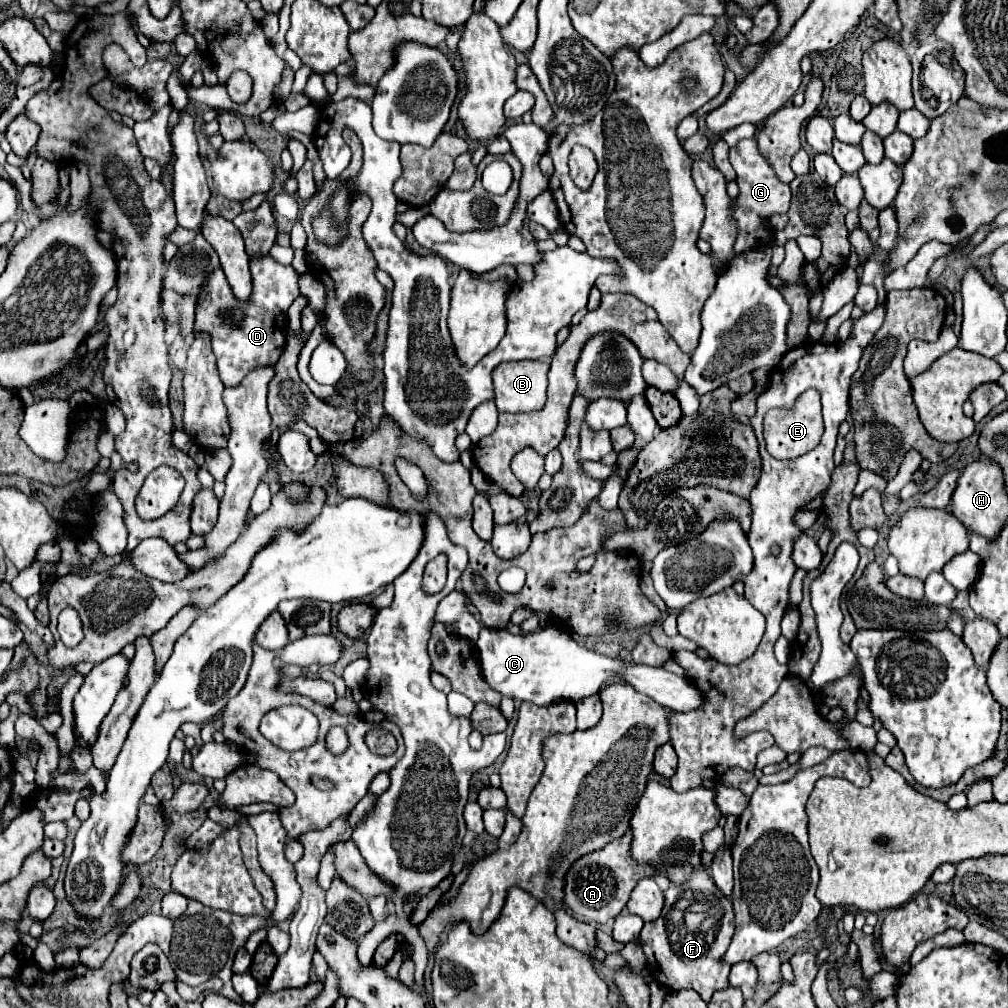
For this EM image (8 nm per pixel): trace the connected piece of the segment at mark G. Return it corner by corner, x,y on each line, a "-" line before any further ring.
743,139
737,143
737,147
731,147
729,161
737,173
737,185
739,185
739,195
733,199
733,211
731,211
731,219
735,221
735,225
739,229
739,235
733,245
733,257
739,257
739,255
759,247
759,229
765,229
765,233
771,235
769,219
771,219
771,215
789,211
791,189
789,189
789,185
785,185
777,179
775,171
759,155
755,139

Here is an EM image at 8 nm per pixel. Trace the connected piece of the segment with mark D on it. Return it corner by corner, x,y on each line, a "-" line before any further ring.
263,255
259,259
251,257
249,265
253,277
253,291
249,301
239,301
231,293
231,285
227,283
221,267
217,267
215,273
207,277
207,281
199,287
197,293
193,333
207,333
211,337
211,349
215,353
219,377
225,387
239,385
239,381
243,381
243,377
251,369
257,369
259,365
271,365
279,359
289,331
287,309
301,295
301,275
293,267
279,265
269,255

